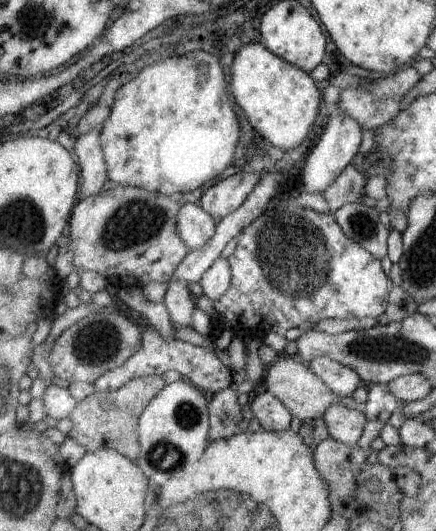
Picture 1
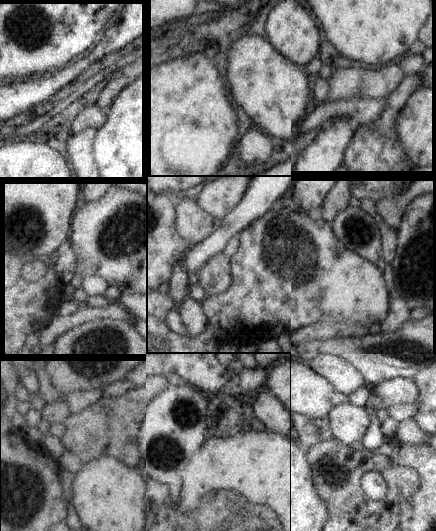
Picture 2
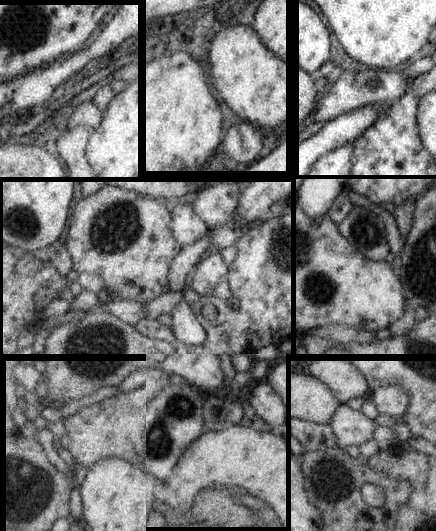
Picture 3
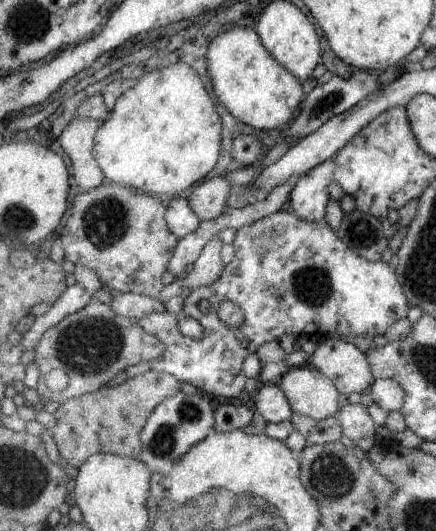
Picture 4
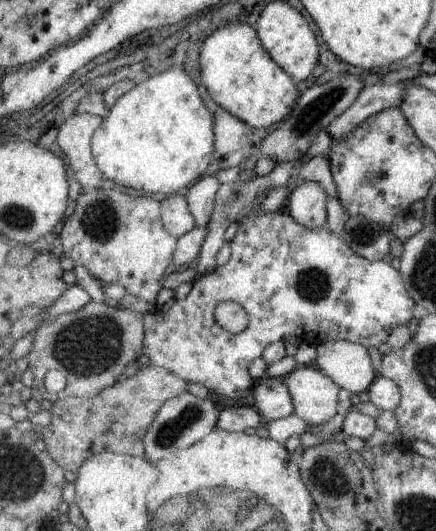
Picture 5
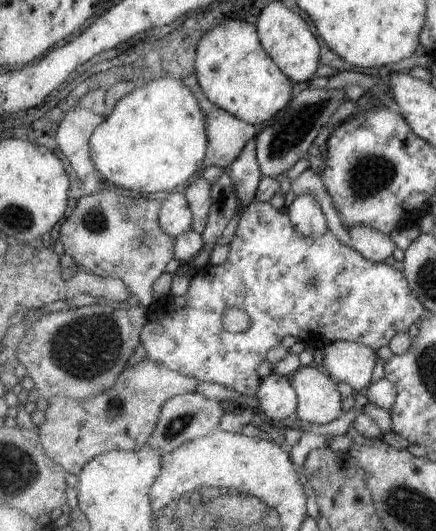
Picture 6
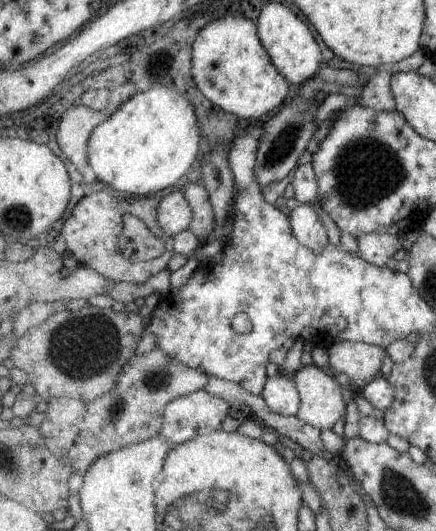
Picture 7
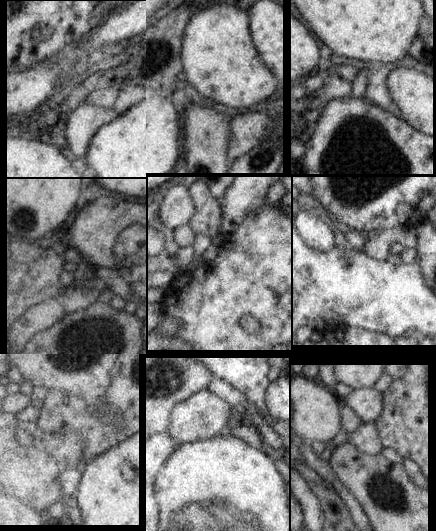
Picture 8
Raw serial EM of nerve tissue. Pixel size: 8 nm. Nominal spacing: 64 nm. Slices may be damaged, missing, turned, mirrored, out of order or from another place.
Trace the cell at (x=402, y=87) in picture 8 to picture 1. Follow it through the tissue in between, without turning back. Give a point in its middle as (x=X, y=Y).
(x=435, y=143)

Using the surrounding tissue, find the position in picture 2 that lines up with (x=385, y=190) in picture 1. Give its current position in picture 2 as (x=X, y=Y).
(x=382, y=194)

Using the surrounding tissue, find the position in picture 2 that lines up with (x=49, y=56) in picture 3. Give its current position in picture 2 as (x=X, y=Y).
(x=53, y=56)

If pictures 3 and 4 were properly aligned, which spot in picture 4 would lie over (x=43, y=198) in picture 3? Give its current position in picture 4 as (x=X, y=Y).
(x=40, y=194)

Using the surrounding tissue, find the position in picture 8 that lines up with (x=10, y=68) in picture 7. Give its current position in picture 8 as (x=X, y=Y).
(x=17, y=68)

